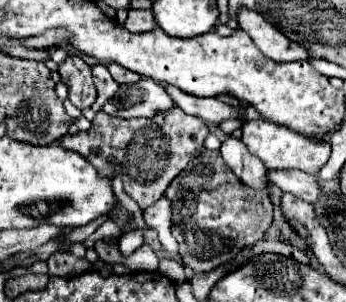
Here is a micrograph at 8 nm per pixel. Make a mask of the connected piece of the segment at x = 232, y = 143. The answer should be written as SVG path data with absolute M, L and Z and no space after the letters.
M227 136L219 148L225 164L235 172L235 176L239 176L239 180L243 180L247 186L251 188L265 188L267 186L267 168L261 160L257 160L257 156L249 154L249 150L245 148L245 144L233 136Z

